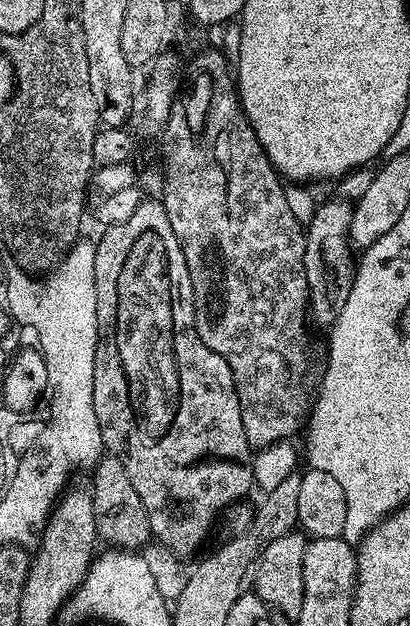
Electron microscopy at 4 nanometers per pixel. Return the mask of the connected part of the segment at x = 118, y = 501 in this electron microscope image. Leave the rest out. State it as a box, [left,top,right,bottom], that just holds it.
[88,456,151,551]

